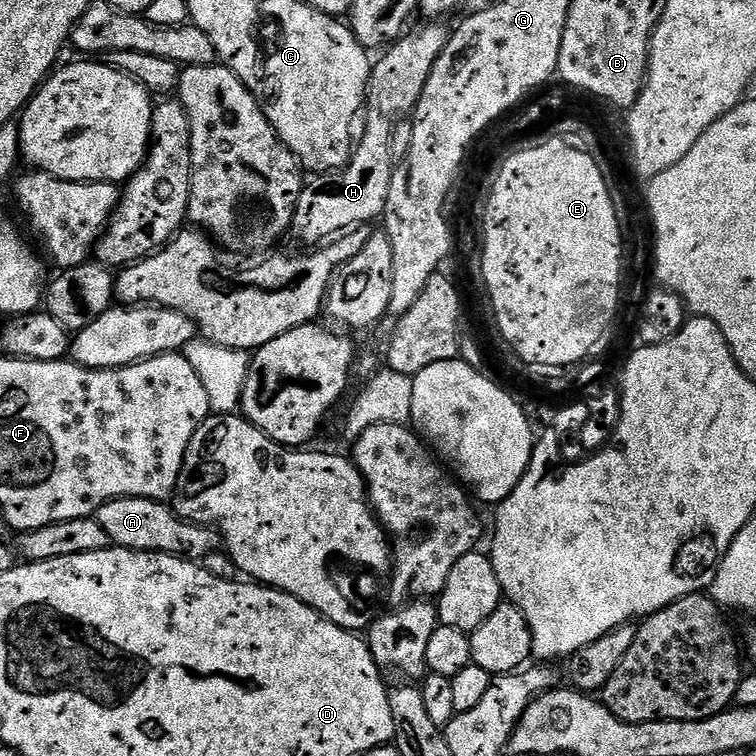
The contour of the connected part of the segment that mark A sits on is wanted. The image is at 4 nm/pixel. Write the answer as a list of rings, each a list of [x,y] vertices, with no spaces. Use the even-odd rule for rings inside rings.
[[[123,496],[106,502],[94,518],[98,526],[106,530],[109,545],[135,552],[171,552],[200,562],[222,544],[222,537],[215,527],[190,524],[177,516],[167,503],[148,500],[145,496]]]

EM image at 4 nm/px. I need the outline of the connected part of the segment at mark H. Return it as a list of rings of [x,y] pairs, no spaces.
[[[444,22],[429,24],[432,24],[429,28],[414,29],[415,27],[413,27],[407,34],[401,35],[400,39],[383,53],[385,56],[380,61],[377,59],[373,63],[372,73],[368,79],[368,89],[364,95],[364,108],[366,109],[362,116],[364,133],[361,136],[359,133],[358,143],[355,145],[348,163],[342,168],[337,168],[335,172],[317,175],[312,178],[312,181],[309,179],[300,191],[290,232],[293,237],[296,235],[302,243],[308,244],[304,246],[323,245],[353,228],[371,225],[373,223],[371,220],[379,221],[383,217],[386,198],[390,194],[390,178],[394,167],[394,162],[390,158],[392,130],[401,119],[400,112],[408,114],[415,109],[418,98],[422,98],[426,78],[430,78],[430,74],[434,70],[434,62],[448,45],[450,28],[447,28]]]

